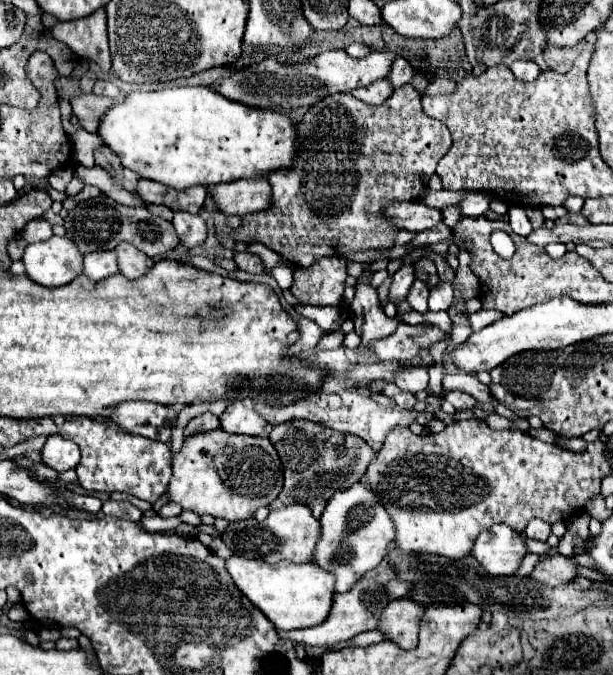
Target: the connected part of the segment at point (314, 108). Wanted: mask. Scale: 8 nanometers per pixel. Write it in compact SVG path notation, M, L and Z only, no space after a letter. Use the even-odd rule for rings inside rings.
M411 85L395 87L391 97L383 105L367 105L367 103L355 99L351 93L329 95L327 99L311 105L309 111L303 115L301 123L297 125L297 151L295 151L293 165L289 169L275 169L273 173L269 173L269 183L271 183L271 189L273 189L273 205L267 211L249 213L247 217L243 217L243 227L239 227L235 231L235 237L239 241L253 241L255 239L255 241L267 245L269 249L273 249L275 253L279 253L281 257L285 257L287 261L291 261L295 265L301 265L301 267L313 265L317 259L329 257L329 255L345 255L349 251L391 247L393 245L393 235L397 233L397 227L383 219L383 209L381 207L385 207L391 201L415 201L415 199L419 199L419 195L421 195L419 191L423 191L427 187L427 181L435 173L435 167L437 167L439 159L443 155L447 155L449 149L451 149L451 133L449 133L449 129L441 121L435 121L435 119L431 119L431 117L427 117L423 113L421 95Z

